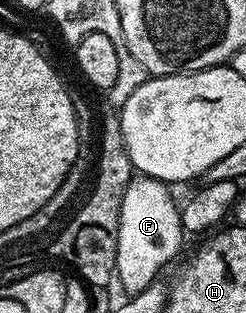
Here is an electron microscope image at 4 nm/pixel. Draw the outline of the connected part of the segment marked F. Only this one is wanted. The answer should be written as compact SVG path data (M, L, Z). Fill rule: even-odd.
M134 175L129 184L127 194L123 198L121 217L119 218L119 238L117 239L117 274L116 283L122 284L129 294L147 290L158 279L160 272L172 262L178 254L185 238L182 226L180 207L174 202L169 193L170 185L163 180L156 180L154 176Z

